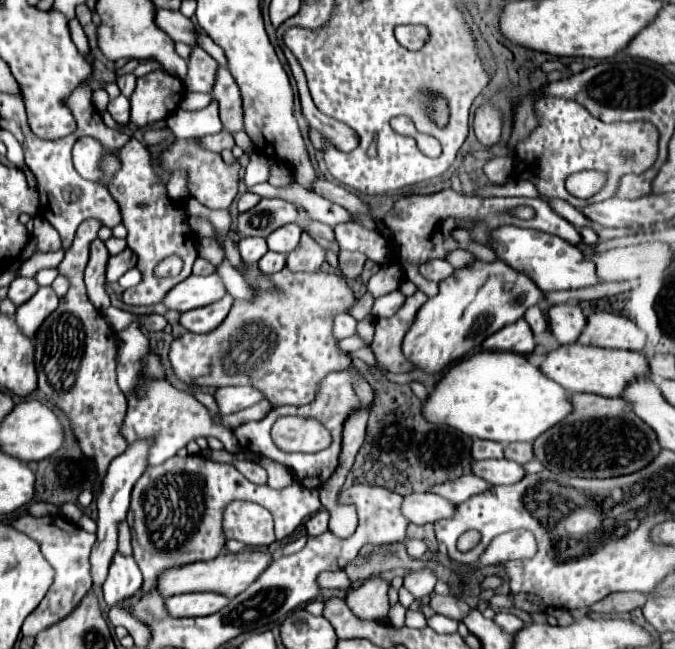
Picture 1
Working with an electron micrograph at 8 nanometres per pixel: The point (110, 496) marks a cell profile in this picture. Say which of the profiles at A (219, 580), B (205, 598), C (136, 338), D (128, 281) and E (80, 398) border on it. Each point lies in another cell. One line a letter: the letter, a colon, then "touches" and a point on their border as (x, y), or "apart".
A: apart
B: apart
C: touches (146, 449)
D: apart
E: touches (112, 460)

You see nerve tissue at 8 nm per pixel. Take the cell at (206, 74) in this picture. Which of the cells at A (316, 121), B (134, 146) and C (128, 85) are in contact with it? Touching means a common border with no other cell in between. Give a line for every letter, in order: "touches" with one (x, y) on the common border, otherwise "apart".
A: apart
B: apart
C: apart

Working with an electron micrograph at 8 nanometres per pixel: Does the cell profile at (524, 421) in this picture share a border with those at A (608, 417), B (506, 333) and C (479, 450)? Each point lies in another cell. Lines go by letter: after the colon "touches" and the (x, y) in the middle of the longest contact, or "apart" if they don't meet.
A: touches (556, 424)
B: touches (504, 351)
C: touches (490, 439)

